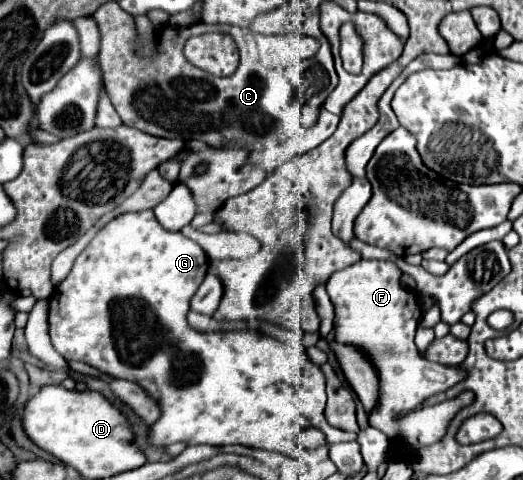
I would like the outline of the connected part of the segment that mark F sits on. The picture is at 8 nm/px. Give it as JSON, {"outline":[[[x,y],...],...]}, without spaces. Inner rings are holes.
{"outline":[[[359,261],[355,265],[349,265],[333,273],[333,277],[329,277],[329,281],[325,283],[325,289],[335,307],[335,339],[339,343],[357,347],[363,355],[367,355],[379,377],[379,403],[367,415],[369,425],[383,431],[389,441],[397,441],[399,447],[411,449],[415,453],[423,449],[417,449],[417,445],[441,441],[447,433],[451,419],[463,407],[471,405],[475,395],[471,391],[465,391],[455,399],[425,409],[416,408],[423,399],[447,391],[459,381],[467,379],[467,371],[463,367],[441,365],[418,353],[414,339],[423,315],[419,291],[415,293],[411,289],[405,289],[399,283],[397,265],[389,261]],[[409,381],[413,381],[413,385],[409,385]],[[401,411],[407,411],[407,414],[395,419],[395,415]],[[413,440],[417,445],[413,445]]]}

